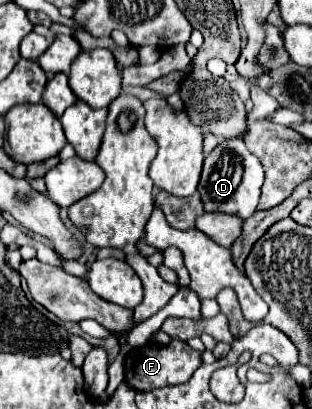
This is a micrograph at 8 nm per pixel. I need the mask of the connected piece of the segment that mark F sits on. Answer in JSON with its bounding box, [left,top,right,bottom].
[124,340,200,390]

